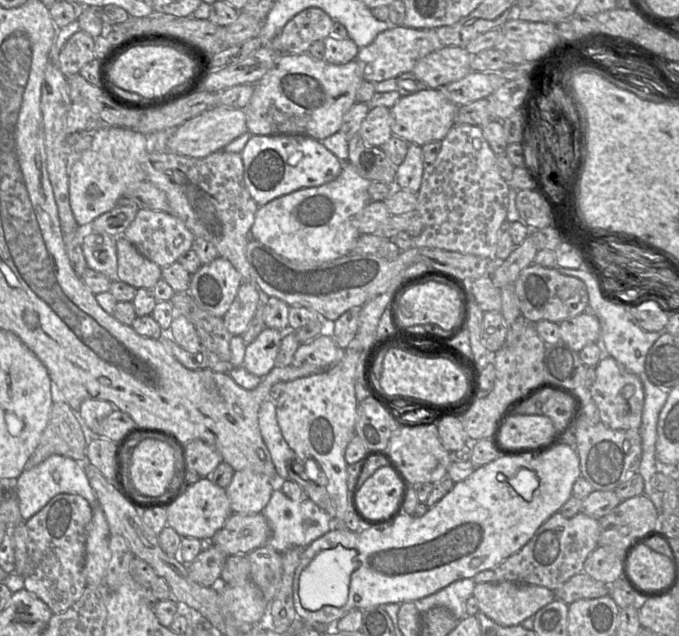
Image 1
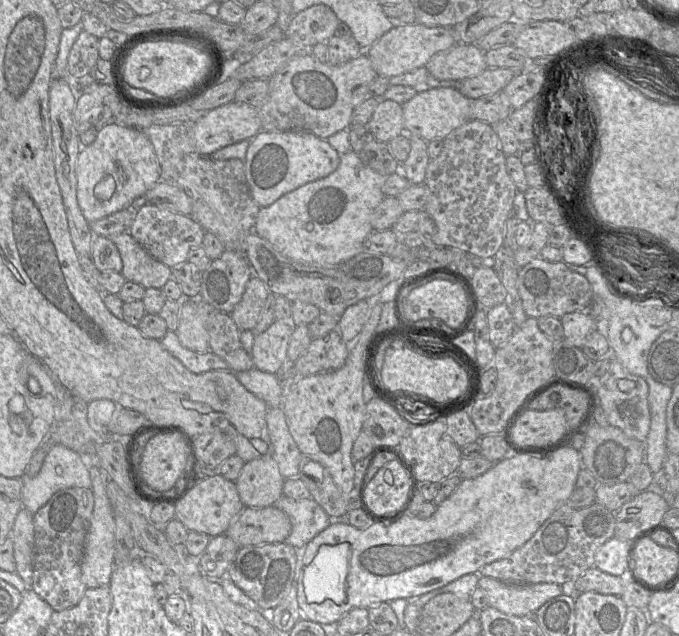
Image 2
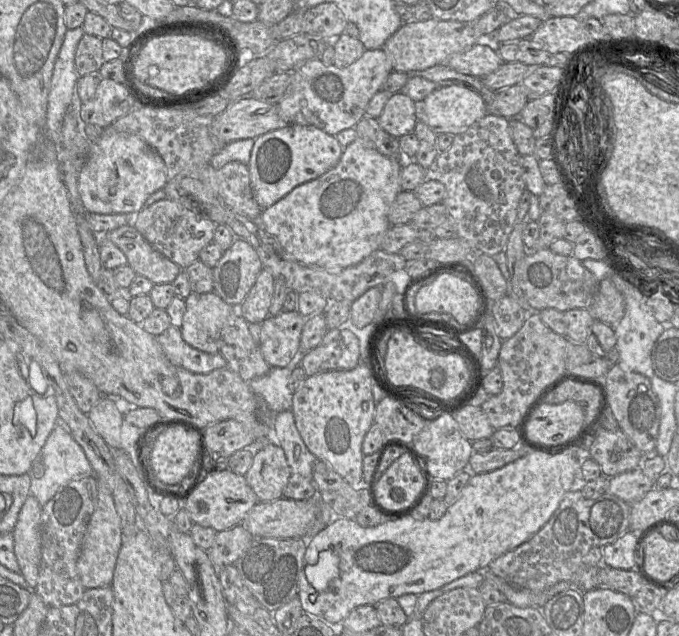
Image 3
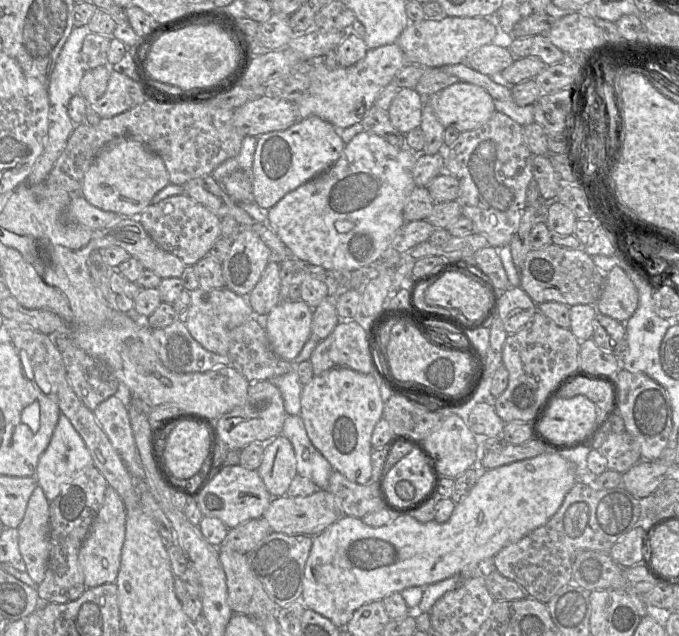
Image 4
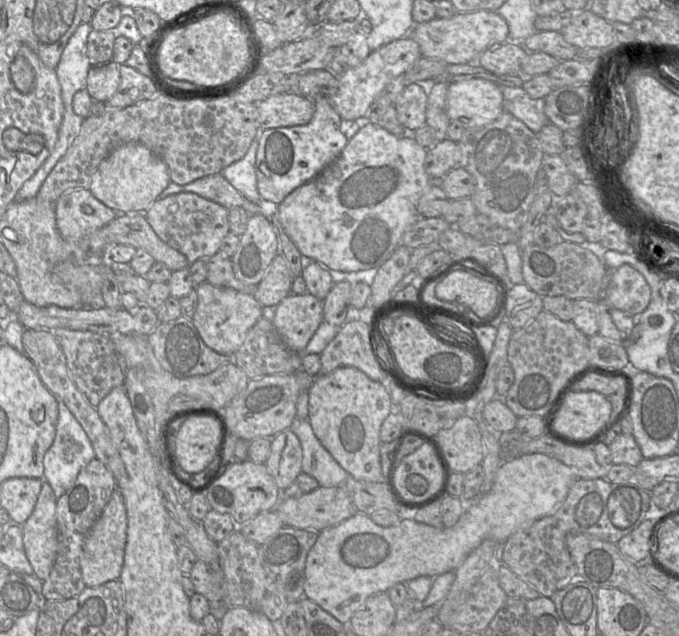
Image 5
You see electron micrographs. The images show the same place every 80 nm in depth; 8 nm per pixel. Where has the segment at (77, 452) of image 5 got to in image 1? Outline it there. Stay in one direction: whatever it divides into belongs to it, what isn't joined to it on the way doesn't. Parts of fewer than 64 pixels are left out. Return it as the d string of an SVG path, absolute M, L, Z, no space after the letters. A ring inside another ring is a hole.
M51 455L39 465L23 470L14 481L14 491L24 521L29 520L58 494L76 494L83 497L92 509L96 505L96 497L84 472L83 463L60 455Z

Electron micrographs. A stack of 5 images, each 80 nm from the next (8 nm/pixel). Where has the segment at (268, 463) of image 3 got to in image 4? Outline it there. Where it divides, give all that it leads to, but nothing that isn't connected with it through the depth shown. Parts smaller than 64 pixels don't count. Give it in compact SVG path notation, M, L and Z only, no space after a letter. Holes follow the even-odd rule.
M276 436L265 447L257 472L272 498L286 494L297 475L296 464L293 446L285 436Z

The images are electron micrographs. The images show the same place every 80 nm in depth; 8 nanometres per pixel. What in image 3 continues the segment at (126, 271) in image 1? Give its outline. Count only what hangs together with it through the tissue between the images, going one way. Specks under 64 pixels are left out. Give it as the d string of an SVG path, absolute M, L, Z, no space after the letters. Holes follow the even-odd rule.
M127 224L105 234L96 235L98 235L98 245L100 241L112 242L125 254L127 264L136 274L146 277L154 284L172 283L182 270L177 264L155 250L134 226Z

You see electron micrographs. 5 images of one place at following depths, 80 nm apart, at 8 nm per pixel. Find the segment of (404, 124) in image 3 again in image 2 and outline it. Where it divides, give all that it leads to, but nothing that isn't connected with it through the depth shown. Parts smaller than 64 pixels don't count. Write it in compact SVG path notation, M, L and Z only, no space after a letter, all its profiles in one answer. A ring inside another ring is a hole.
M389 99L381 100L366 127L378 141L385 143L405 133L402 105Z

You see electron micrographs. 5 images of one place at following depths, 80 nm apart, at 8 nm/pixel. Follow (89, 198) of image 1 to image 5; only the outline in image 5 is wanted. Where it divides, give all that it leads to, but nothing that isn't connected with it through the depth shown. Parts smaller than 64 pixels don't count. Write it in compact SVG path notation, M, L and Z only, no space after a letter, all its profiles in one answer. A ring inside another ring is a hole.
M128 142L116 147L105 157L93 173L89 190L107 207L113 209L117 216L143 214L159 199L159 195L170 184L169 169L165 162L149 148L138 142Z

